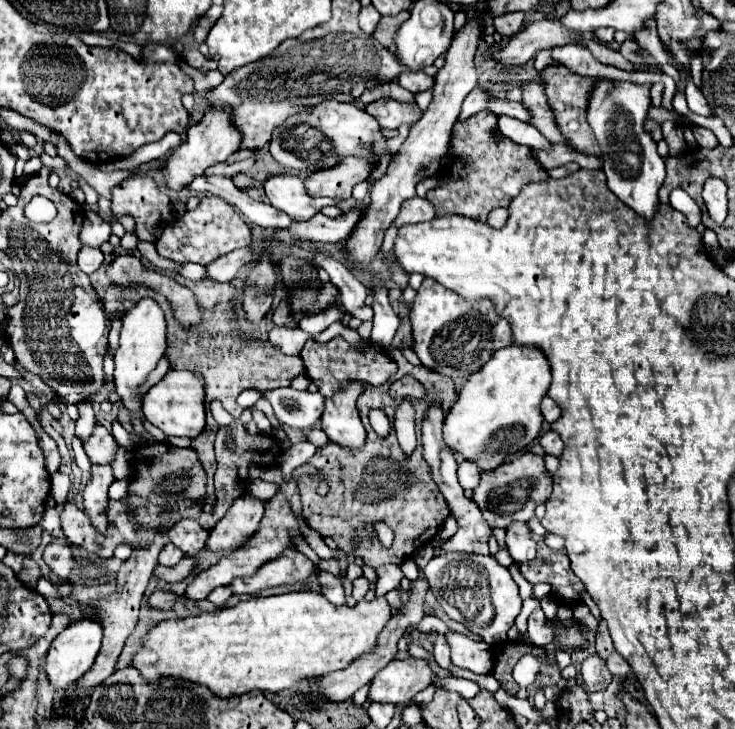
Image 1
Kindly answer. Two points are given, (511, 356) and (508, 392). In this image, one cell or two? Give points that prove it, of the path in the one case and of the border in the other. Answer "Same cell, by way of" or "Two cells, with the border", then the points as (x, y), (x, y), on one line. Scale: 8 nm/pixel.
Same cell, by way of (501, 372)

